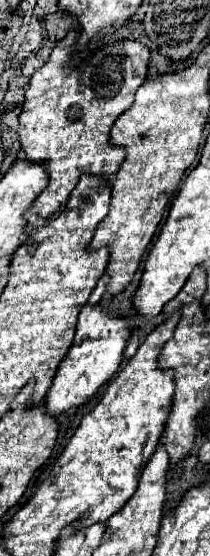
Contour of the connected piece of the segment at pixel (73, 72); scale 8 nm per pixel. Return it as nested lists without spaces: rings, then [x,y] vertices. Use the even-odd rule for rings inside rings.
[[[69,30],[67,36],[53,48],[49,60],[39,70],[35,70],[35,74],[31,76],[29,86],[25,90],[23,112],[19,116],[21,148],[27,156],[27,160],[31,160],[31,162],[45,160],[47,170],[49,170],[47,188],[39,194],[39,198],[35,200],[29,214],[25,214],[27,224],[29,224],[27,230],[33,230],[43,224],[37,220],[47,220],[65,208],[69,194],[75,188],[75,184],[83,172],[91,172],[91,174],[99,174],[99,176],[107,176],[107,178],[117,172],[117,168],[125,160],[127,150],[121,146],[113,146],[109,140],[109,132],[111,132],[111,126],[115,124],[115,120],[127,108],[131,108],[137,88],[147,78],[151,52],[139,40],[115,40],[111,44],[103,44],[101,48],[95,48],[85,62],[81,62],[79,66],[71,66],[75,44],[77,44],[77,34],[73,30]]]

